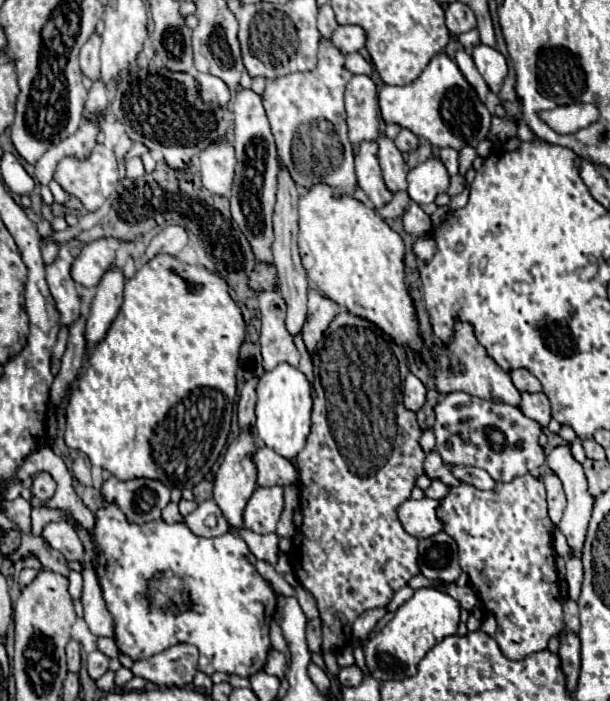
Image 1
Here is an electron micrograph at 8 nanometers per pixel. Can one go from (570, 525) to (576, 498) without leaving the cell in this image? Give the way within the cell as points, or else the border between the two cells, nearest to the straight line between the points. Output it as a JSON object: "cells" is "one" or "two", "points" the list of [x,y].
{"cells":"one","points":[[578,512]]}

